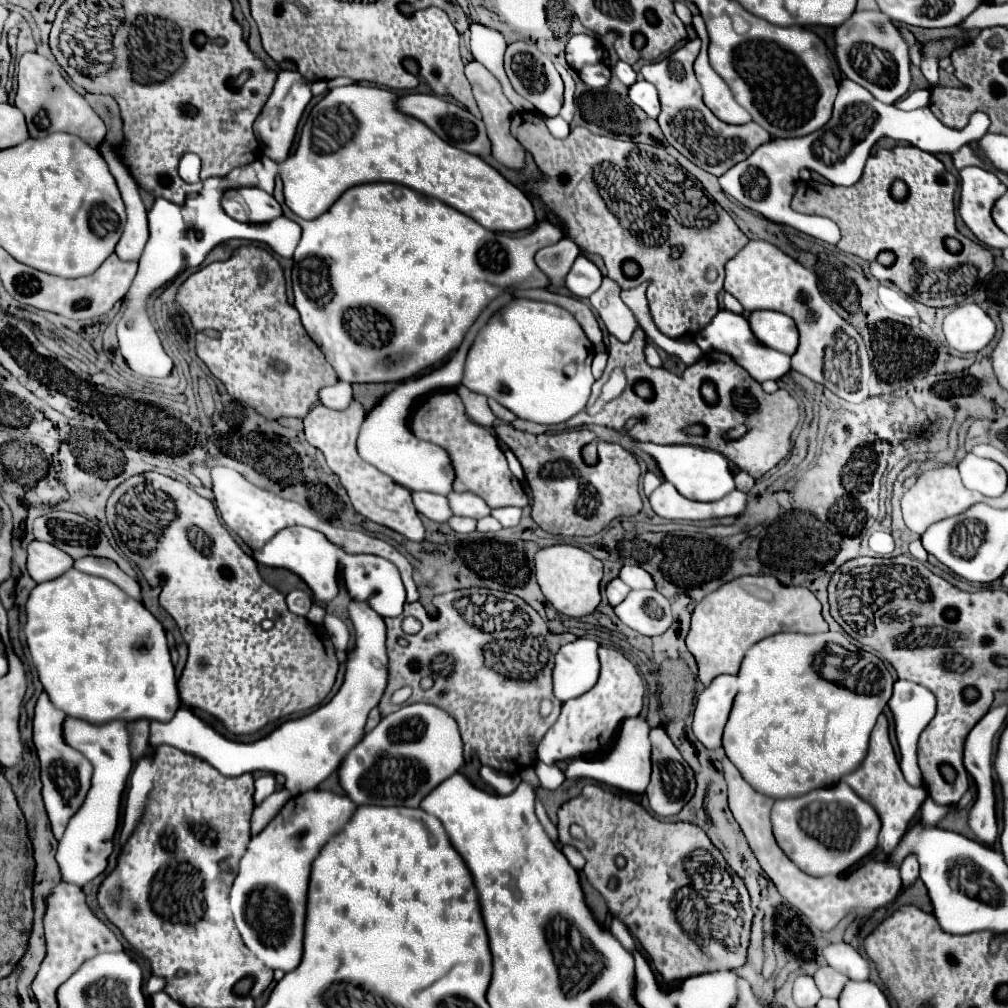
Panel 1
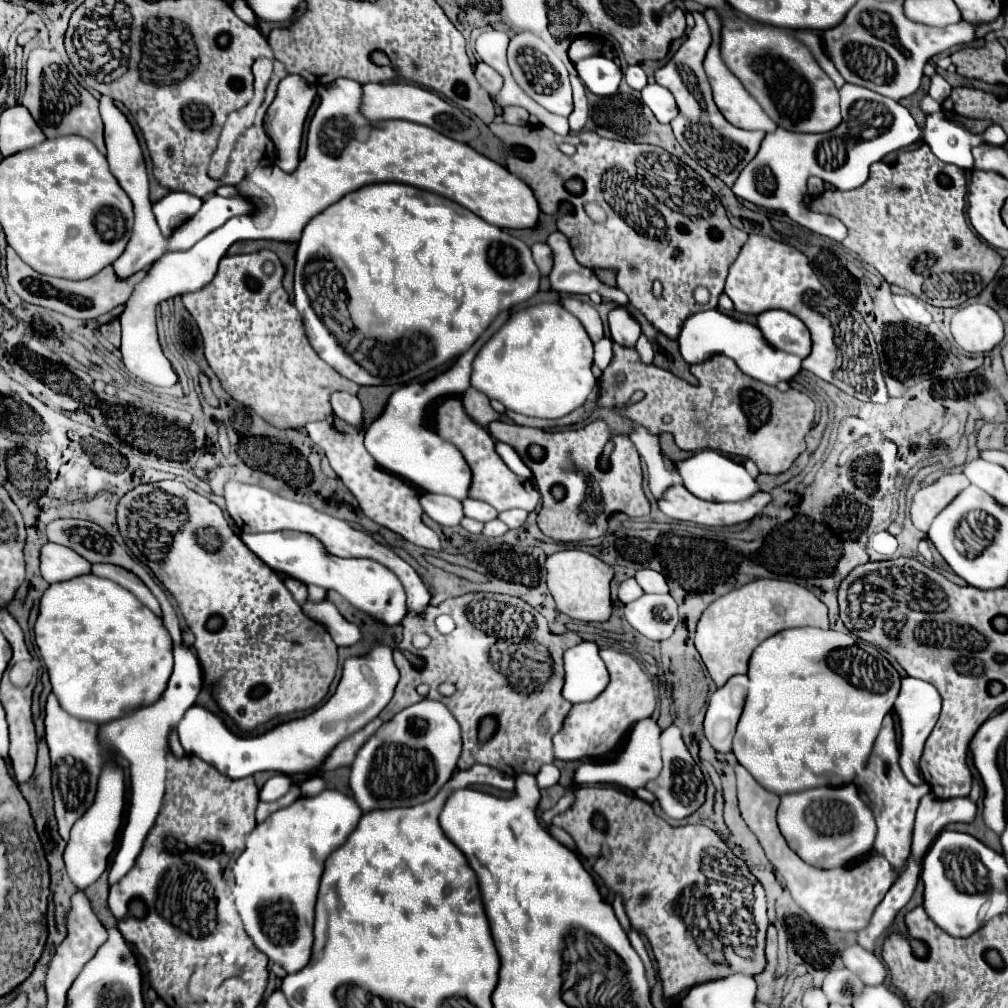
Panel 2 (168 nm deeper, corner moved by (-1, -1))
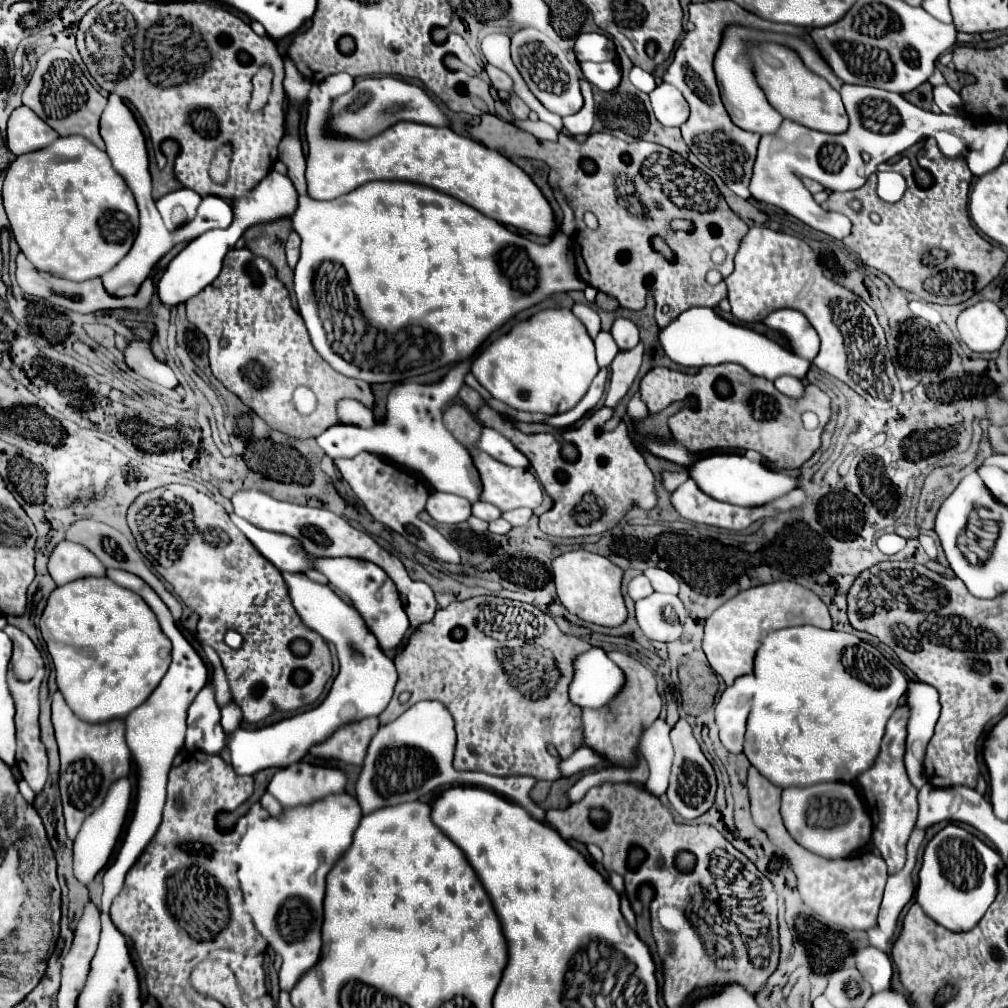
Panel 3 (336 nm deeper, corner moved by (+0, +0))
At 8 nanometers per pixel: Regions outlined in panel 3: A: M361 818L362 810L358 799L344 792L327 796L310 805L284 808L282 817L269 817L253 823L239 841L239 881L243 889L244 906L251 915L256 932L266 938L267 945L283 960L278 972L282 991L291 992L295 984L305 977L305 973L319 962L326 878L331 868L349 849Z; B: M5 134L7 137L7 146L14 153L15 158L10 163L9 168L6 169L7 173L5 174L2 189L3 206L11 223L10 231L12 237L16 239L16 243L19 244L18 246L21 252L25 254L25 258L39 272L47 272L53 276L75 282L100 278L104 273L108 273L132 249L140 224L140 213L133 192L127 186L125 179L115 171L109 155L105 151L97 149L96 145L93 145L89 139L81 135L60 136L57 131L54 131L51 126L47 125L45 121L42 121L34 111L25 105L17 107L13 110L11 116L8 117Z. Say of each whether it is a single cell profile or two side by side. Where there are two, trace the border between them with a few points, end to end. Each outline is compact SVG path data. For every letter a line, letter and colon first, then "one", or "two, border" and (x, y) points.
A: one
B: two, border (60, 136), (47, 146), (18, 154), (15, 157)

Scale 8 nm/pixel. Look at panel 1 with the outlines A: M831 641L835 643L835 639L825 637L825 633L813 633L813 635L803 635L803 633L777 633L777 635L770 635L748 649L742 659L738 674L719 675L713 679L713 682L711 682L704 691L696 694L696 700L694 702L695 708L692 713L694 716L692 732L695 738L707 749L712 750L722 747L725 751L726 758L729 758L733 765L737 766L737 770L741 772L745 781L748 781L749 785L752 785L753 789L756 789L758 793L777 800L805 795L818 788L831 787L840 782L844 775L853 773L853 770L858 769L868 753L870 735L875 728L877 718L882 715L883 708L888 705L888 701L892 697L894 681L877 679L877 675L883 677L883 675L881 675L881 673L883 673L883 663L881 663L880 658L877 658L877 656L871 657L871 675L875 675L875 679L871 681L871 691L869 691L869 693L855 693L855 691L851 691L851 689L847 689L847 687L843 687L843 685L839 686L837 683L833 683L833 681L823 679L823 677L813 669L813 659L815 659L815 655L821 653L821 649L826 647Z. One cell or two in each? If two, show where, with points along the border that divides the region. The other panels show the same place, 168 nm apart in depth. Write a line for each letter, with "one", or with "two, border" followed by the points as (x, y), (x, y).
A: two, border (737, 674), (737, 691), (723, 727), (721, 736), (722, 746)

